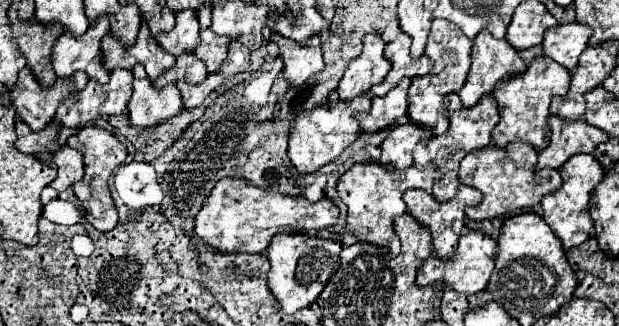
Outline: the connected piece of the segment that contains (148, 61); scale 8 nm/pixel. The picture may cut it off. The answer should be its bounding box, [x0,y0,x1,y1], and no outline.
[134,18,176,80]

